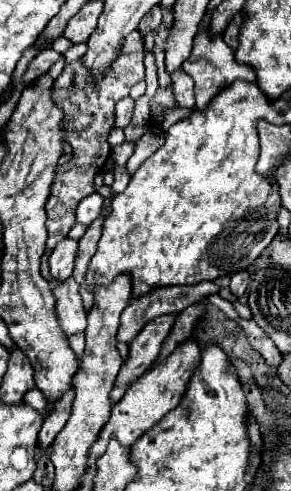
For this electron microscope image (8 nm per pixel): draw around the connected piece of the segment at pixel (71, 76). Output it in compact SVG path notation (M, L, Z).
M133 31L123 45L123 51L119 55L119 59L111 65L109 73L101 79L93 79L85 67L81 65L81 61L75 61L71 65L67 65L63 69L63 73L53 81L53 89L51 89L51 97L57 103L57 107L63 111L63 131L65 131L65 139L67 143L73 147L73 157L69 163L59 165L57 167L57 177L55 183L51 187L51 195L49 201L45 205L47 211L47 231L49 231L49 239L47 239L47 249L43 253L41 259L41 273L47 281L51 281L49 275L49 267L47 267L47 257L53 251L53 247L67 237L69 229L75 225L75 207L77 203L93 193L93 179L109 161L111 155L111 147L107 143L107 135L113 127L115 121L115 103L123 97L129 95L129 89L143 81L145 77L145 49L143 49L143 39L137 31Z

